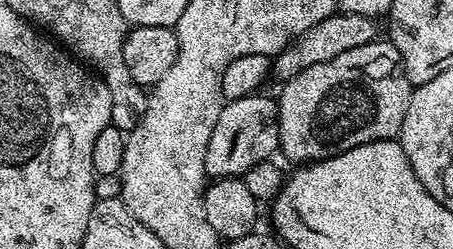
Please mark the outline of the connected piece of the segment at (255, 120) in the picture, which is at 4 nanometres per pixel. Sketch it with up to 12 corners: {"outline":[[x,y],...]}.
{"outline":[[224,102],[205,169],[242,177],[279,151],[279,104]]}

